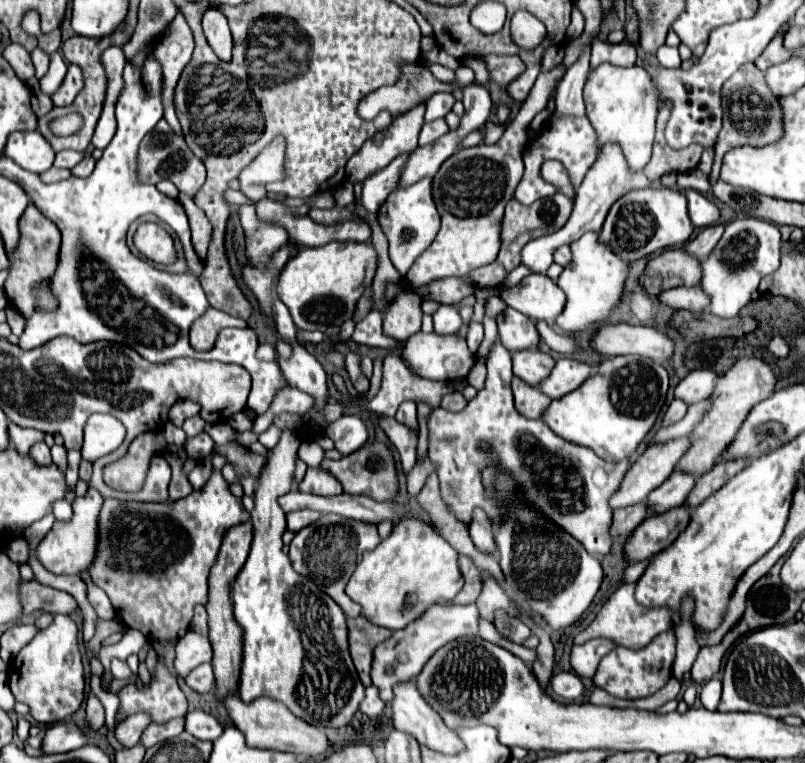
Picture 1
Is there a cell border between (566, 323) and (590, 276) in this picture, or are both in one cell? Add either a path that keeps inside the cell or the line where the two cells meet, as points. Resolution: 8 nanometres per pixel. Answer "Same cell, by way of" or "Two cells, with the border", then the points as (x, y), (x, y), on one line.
Same cell, by way of (594, 295)

